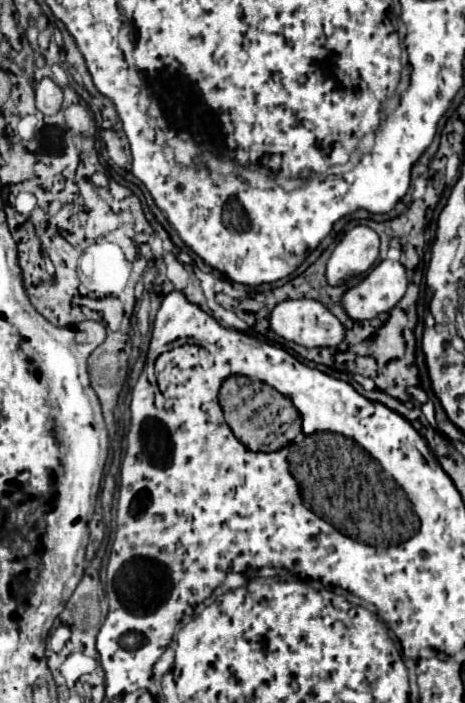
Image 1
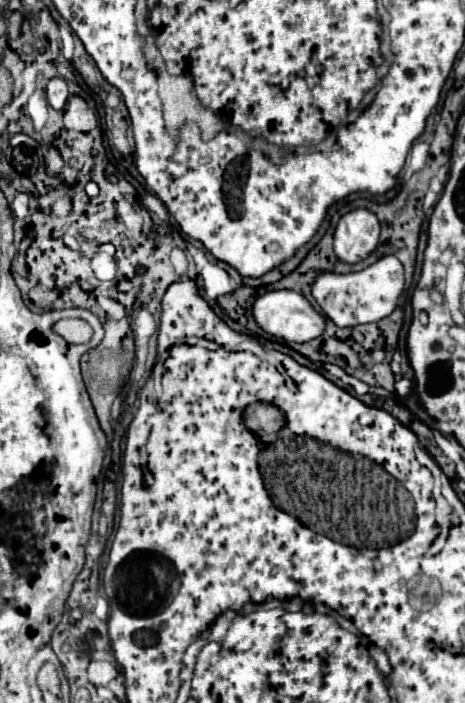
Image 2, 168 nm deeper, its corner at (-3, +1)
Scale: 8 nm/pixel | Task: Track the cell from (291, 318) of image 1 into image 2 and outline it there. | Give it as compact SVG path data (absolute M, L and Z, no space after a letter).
M276 290L262 294L254 306L254 318L262 330L276 338L284 338L286 342L310 342L324 334L326 318L314 310L314 306L306 300L306 296L292 290Z

